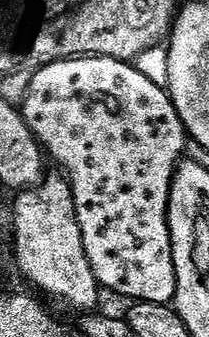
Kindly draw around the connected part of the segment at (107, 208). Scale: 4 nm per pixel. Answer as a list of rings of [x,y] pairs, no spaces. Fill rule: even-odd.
[[[79,56],[75,60],[64,60],[55,62],[51,66],[43,66],[28,77],[29,89],[25,92],[25,101],[20,101],[19,107],[27,126],[37,135],[37,141],[41,143],[48,159],[52,163],[54,160],[62,168],[58,169],[67,177],[71,190],[75,194],[75,210],[79,218],[79,230],[83,234],[83,246],[87,250],[87,258],[91,262],[91,270],[95,274],[98,285],[102,289],[110,288],[111,291],[126,296],[129,302],[146,300],[156,304],[172,305],[177,294],[177,275],[169,233],[169,191],[173,172],[187,152],[187,133],[168,91],[162,85],[160,88],[151,77],[144,76],[139,69],[133,67],[137,66],[106,56]]]

